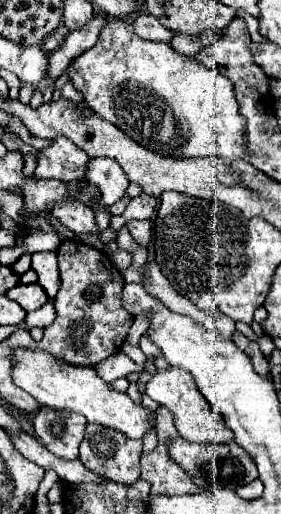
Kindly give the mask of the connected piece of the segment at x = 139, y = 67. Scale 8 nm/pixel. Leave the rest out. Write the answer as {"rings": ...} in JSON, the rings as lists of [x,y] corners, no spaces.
{"rings":[[[111,18],[97,44],[65,70],[85,102],[137,144],[171,158],[223,156],[245,160],[245,118],[239,114],[231,80],[205,64],[181,56],[167,42],[143,40],[127,20]]]}

